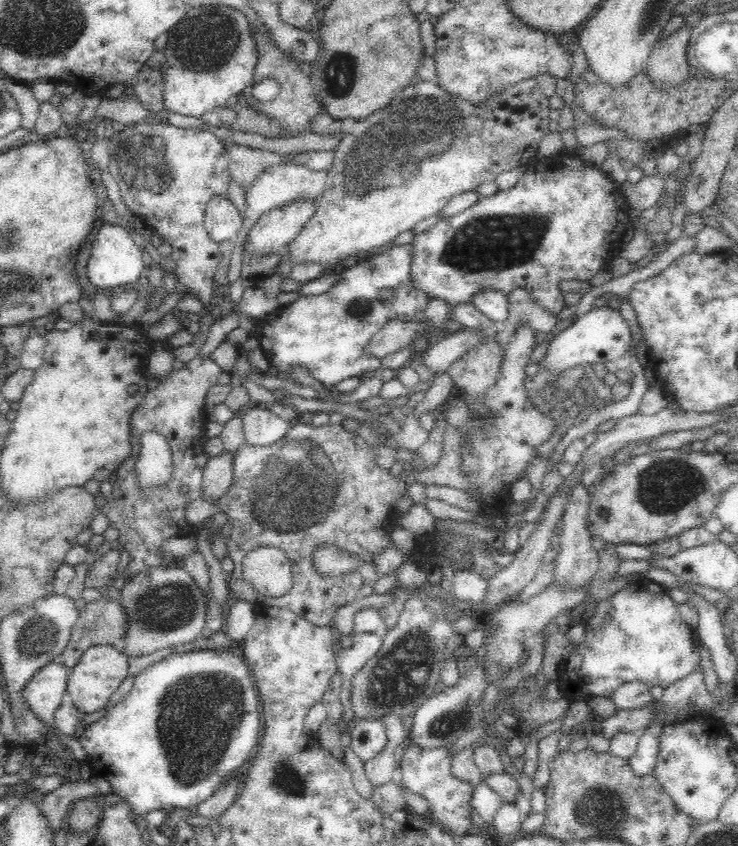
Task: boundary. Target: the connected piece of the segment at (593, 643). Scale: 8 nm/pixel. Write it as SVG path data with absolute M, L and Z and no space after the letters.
M641 576L613 596L596 603L594 610L585 615L588 617L587 624L584 624L585 636L578 652L568 648L558 664L559 687L562 688L562 677L570 676L570 682L578 686L579 697L590 694L608 697L612 690L618 689L624 682L640 681L647 687L668 687L700 666L700 642L696 639L692 626L682 621L678 603L669 594L668 588Z

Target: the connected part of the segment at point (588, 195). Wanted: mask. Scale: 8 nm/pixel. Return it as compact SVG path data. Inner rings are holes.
M565 153L552 158L544 158L534 160L526 167L524 175L516 181L512 188L499 190L496 194L480 197L476 204L472 204L470 208L454 214L446 220L440 220L434 224L432 228L414 236L410 249L410 281L412 286L418 291L422 291L430 298L440 298L448 301L450 305L458 304L458 302L471 302L472 294L476 290L481 290L484 286L499 288L505 293L510 292L514 286L525 288L534 300L538 301L546 310L550 310L558 314L566 305L563 299L562 292L558 289L560 280L587 280L594 278L600 270L609 269L612 259L616 258L623 250L623 229L620 230L620 225L626 219L625 211L628 209L624 204L619 192L619 184L611 180L603 171L592 169L592 167L583 163L578 156L567 155Z

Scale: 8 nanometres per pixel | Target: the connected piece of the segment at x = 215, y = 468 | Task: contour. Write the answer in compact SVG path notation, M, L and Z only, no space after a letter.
M223 450L219 455L209 456L203 469L201 498L209 502L218 500L228 492L233 481L233 460L236 450Z

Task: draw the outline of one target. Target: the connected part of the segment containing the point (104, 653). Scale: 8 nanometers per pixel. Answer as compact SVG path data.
M93 645L90 646L80 658L80 661L74 664L69 670L66 690L72 699L73 706L82 713L92 713L103 710L112 693L120 682L126 678L128 674L127 657L122 650L117 650L109 645Z

